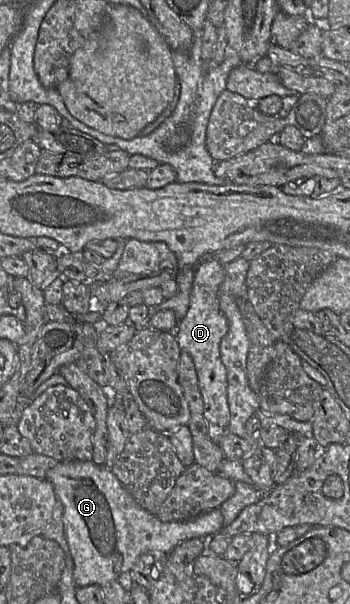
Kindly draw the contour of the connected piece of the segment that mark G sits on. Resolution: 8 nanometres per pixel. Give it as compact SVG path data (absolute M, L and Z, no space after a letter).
M93 461L57 462L47 471L45 479L53 485L57 499L64 508L62 520L75 564L74 581L77 587L93 584L103 587L117 580L122 573L131 571L139 558L150 551L161 551L169 555L183 541L194 538L208 540L224 527L219 508L185 521L160 521L136 502L111 469L105 465L96 465Z

